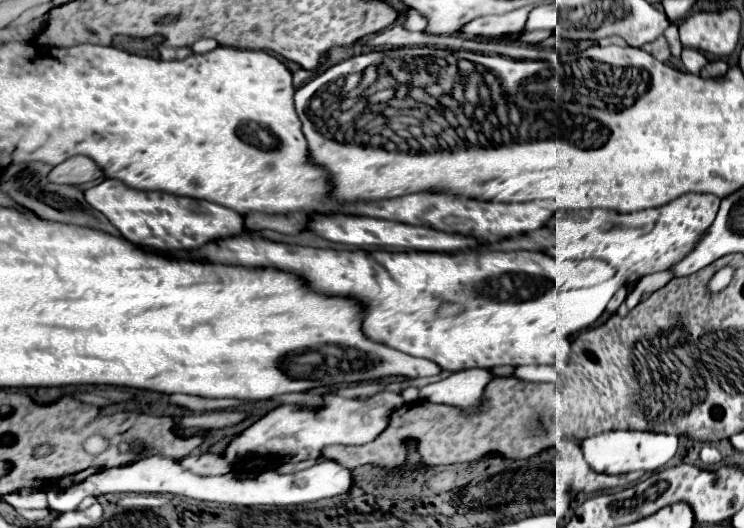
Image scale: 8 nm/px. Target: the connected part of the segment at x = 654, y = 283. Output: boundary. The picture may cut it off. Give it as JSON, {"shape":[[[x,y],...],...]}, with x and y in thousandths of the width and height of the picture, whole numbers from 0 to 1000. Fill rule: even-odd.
{"shape":[[[892,511],[892,515],[882,515],[882,519],[874,519],[874,523],[860,527],[860,534],[855,538],[855,545],[852,545],[852,549],[844,557],[844,564],[841,564],[844,583],[852,583],[852,576],[858,576],[858,564],[860,564],[863,557],[876,557],[876,553],[892,545],[903,527],[906,527],[903,511]]]}

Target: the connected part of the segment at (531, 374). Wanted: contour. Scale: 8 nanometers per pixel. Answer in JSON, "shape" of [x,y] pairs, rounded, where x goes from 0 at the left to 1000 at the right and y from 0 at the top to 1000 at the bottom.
{"shape":[[[715,689],[715,693],[696,693],[691,712],[699,720],[707,720],[707,723],[747,723],[750,705],[745,693]]]}

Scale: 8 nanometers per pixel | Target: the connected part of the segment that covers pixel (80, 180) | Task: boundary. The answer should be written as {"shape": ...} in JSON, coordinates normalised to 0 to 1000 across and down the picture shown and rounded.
{"shape":[[[97,295],[78,311],[65,330],[67,345],[73,348],[116,348],[140,337],[140,330],[126,314],[126,307],[116,295]]]}

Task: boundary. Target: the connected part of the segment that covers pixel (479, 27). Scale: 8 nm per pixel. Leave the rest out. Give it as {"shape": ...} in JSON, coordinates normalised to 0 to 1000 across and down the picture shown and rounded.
{"shape":[[[702,15],[699,27],[685,23],[677,30],[648,30],[642,38],[629,42],[618,61],[632,72],[672,72],[672,68],[691,68],[704,61],[707,30],[712,15]]]}

